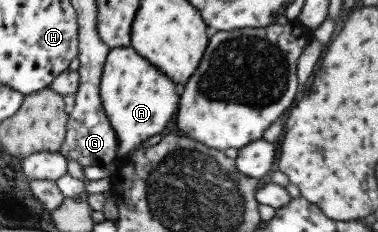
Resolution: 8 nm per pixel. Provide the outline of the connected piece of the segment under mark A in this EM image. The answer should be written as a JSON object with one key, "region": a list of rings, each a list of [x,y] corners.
{"region":[[[130,45],[111,48],[106,55],[100,77],[98,95],[105,115],[117,136],[116,160],[124,160],[127,152],[142,141],[161,134],[177,109],[177,93],[169,76],[161,75],[153,64],[142,58]]]}

